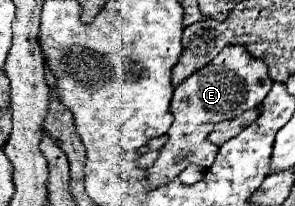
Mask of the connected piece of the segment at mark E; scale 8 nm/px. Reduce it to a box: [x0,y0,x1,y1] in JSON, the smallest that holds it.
[148,44,274,186]

